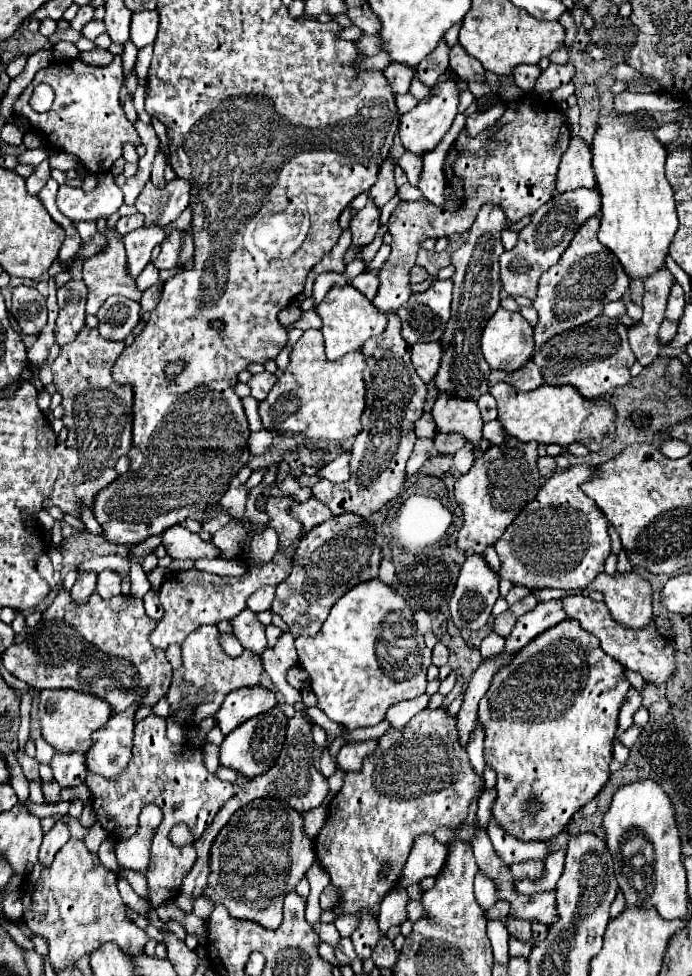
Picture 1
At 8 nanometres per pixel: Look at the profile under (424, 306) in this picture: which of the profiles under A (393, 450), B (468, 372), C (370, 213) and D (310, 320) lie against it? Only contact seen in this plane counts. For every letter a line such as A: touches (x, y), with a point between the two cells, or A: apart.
A: touches (401, 330)
B: touches (450, 309)
C: apart
D: apart

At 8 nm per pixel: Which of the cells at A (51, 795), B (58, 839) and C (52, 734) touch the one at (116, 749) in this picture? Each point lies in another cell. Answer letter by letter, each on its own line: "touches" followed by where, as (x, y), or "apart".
A: apart
B: apart
C: touches (95, 731)

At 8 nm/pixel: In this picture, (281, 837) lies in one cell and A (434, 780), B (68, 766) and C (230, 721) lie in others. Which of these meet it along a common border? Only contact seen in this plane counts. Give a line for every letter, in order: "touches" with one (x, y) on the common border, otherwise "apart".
A: touches (314, 850)
B: apart
C: apart

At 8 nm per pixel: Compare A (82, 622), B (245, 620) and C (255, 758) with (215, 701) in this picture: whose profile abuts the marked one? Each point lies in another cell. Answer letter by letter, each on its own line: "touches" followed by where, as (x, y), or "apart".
A: touches (170, 681)
B: touches (251, 650)
C: apart

